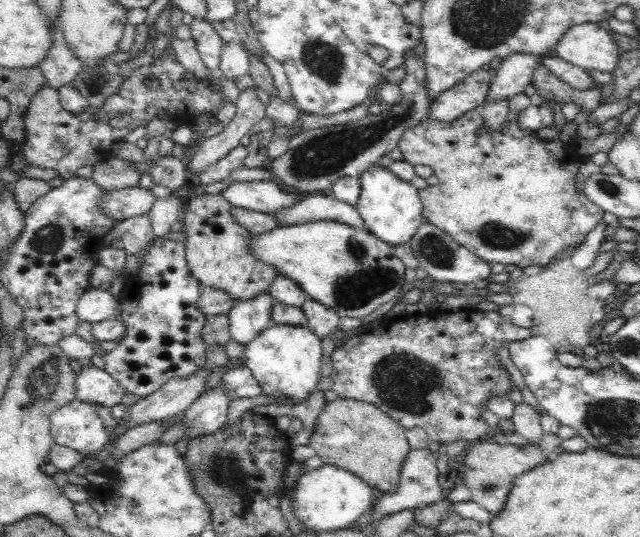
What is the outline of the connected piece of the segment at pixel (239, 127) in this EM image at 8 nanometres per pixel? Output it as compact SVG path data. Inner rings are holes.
M254 85L239 92L233 119L224 125L220 134L210 137L199 146L188 165L190 172L201 173L247 141L252 126L266 116L266 105L258 98L259 89Z

